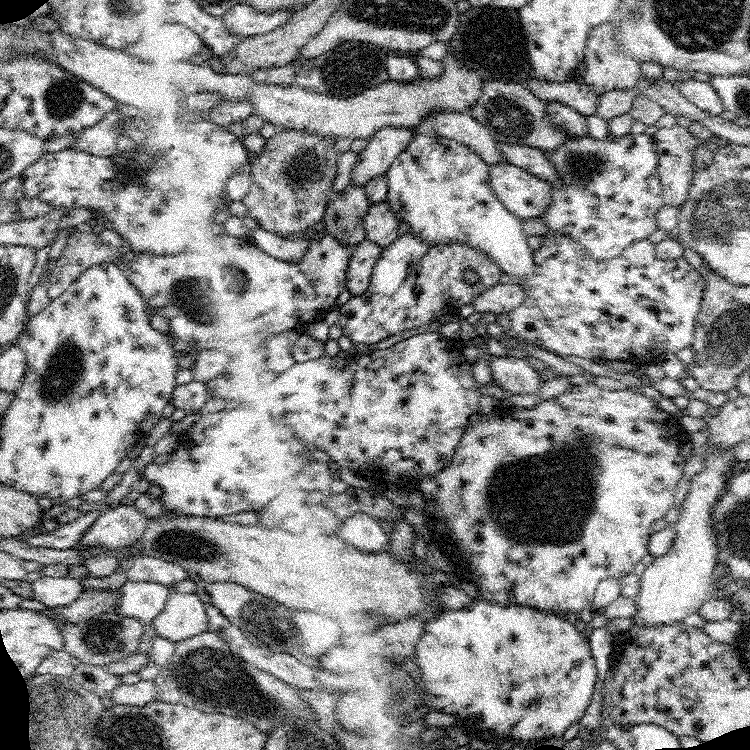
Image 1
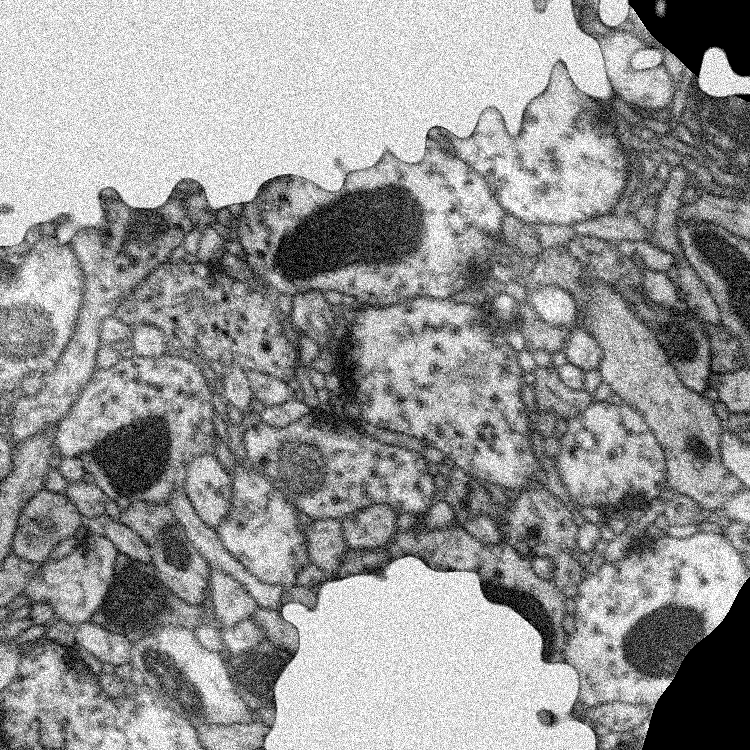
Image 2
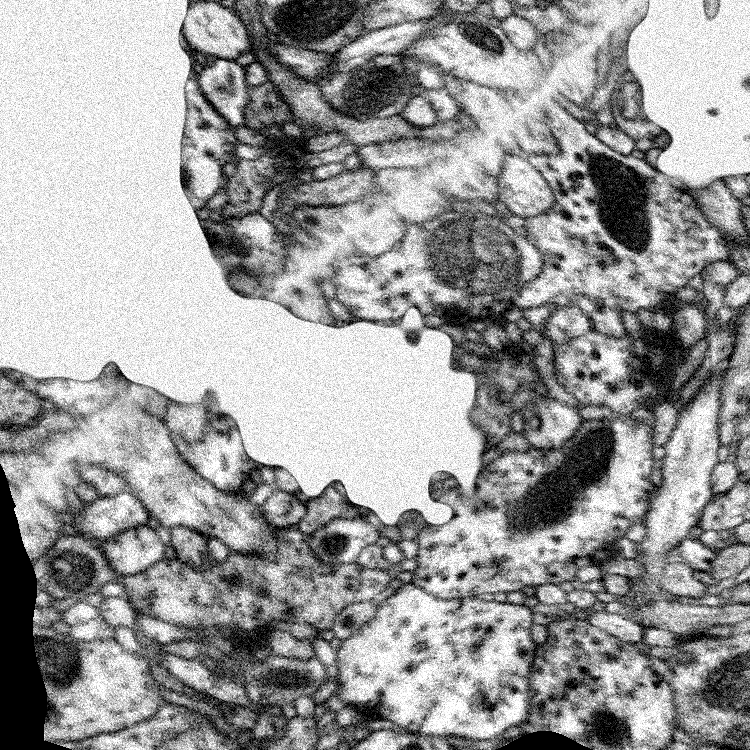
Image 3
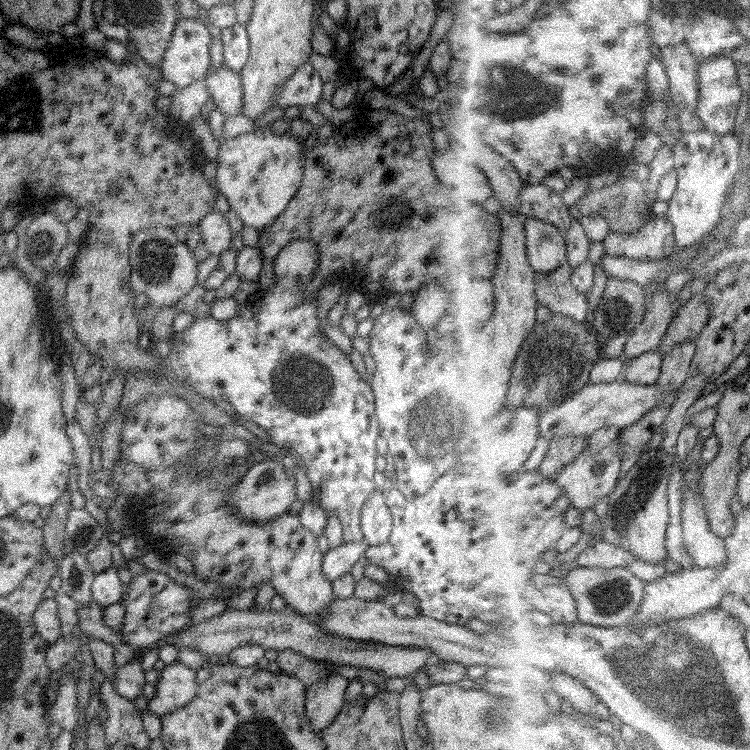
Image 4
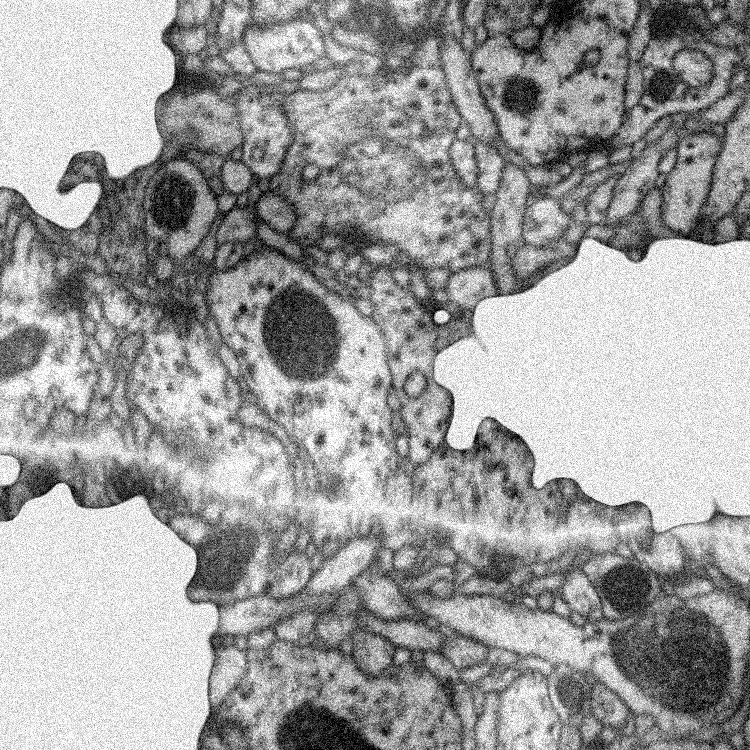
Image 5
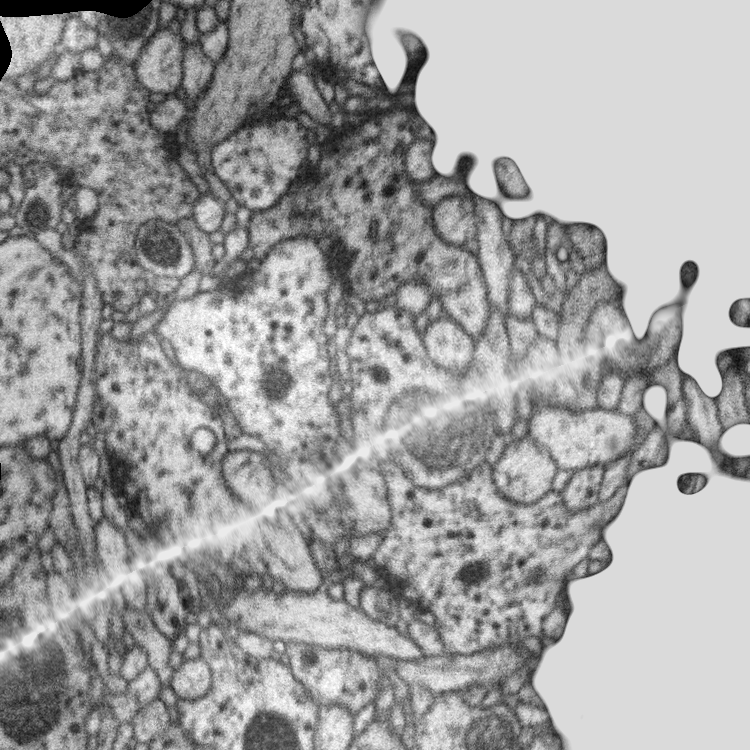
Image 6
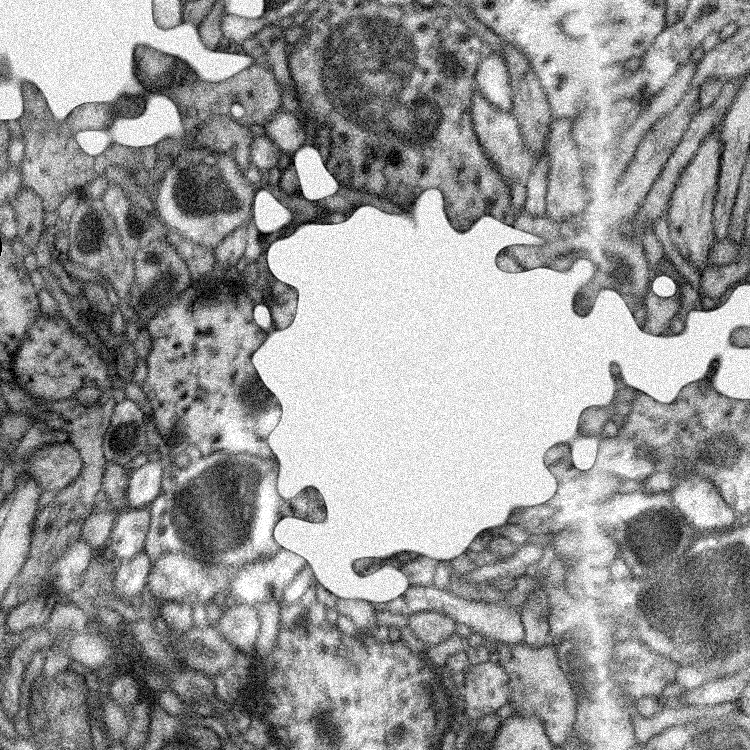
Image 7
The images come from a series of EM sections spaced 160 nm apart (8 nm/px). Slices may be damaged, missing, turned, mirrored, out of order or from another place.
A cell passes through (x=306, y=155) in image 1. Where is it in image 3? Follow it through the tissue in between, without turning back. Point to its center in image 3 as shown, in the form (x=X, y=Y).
(x=284, y=157)

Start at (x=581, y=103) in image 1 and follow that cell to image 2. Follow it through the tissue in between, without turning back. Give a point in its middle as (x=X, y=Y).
(x=129, y=544)

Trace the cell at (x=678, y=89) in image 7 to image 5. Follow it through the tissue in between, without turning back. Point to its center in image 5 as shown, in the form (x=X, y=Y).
(x=598, y=202)

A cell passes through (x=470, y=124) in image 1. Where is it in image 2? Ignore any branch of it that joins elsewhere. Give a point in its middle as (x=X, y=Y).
(x=231, y=603)

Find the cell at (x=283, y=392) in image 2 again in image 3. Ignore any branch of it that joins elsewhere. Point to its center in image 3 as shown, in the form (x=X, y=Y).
(x=569, y=320)

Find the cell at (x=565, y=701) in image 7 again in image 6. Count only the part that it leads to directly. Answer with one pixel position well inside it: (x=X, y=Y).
(x=473, y=749)

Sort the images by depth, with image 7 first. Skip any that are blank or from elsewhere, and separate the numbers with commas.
7, 5, 4, 6, 3, 2, 1

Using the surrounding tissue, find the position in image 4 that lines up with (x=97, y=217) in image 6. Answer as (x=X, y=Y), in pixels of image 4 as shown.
(x=96, y=236)

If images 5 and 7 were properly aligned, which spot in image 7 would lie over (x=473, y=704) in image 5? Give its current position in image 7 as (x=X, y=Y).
(x=461, y=674)

